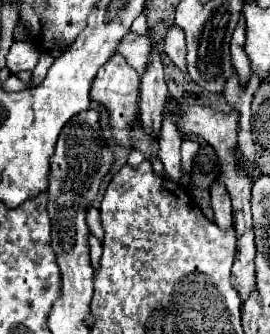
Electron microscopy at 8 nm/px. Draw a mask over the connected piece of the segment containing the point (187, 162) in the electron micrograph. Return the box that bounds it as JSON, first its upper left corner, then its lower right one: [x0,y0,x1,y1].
[182,142,200,176]

